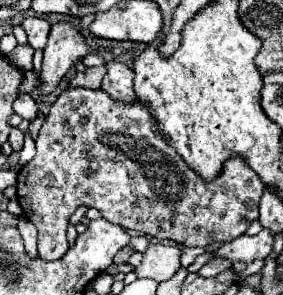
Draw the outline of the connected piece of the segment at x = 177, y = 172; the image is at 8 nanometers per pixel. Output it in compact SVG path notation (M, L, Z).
M68 88L52 104L46 122L40 128L40 136L36 138L36 156L20 168L16 188L24 216L38 228L38 254L47 261L58 260L68 251L68 218L78 206L96 208L104 220L122 224L126 230L136 230L158 242L172 240L188 248L206 248L242 236L250 222L258 218L258 202L264 192L258 174L240 158L230 158L212 184L204 182L192 168L188 168L164 136L160 136L154 118L138 100L120 104L112 102L104 90L90 88Z

